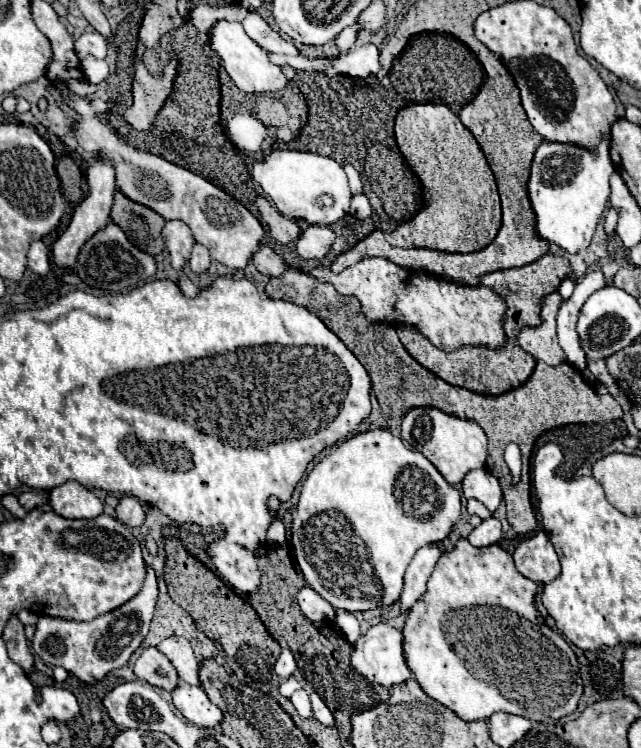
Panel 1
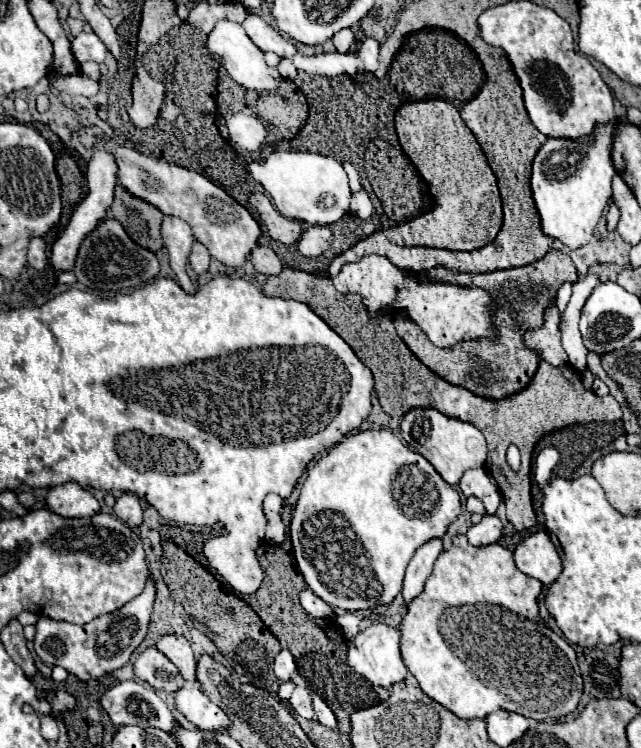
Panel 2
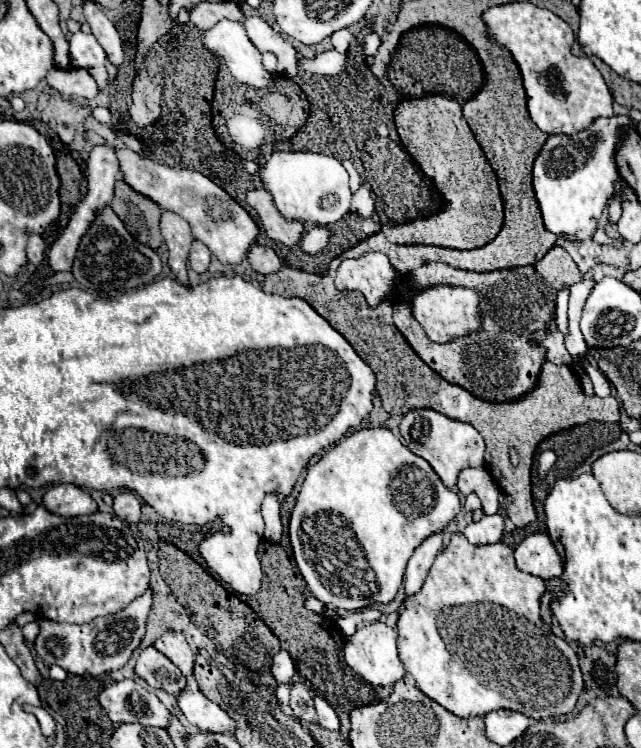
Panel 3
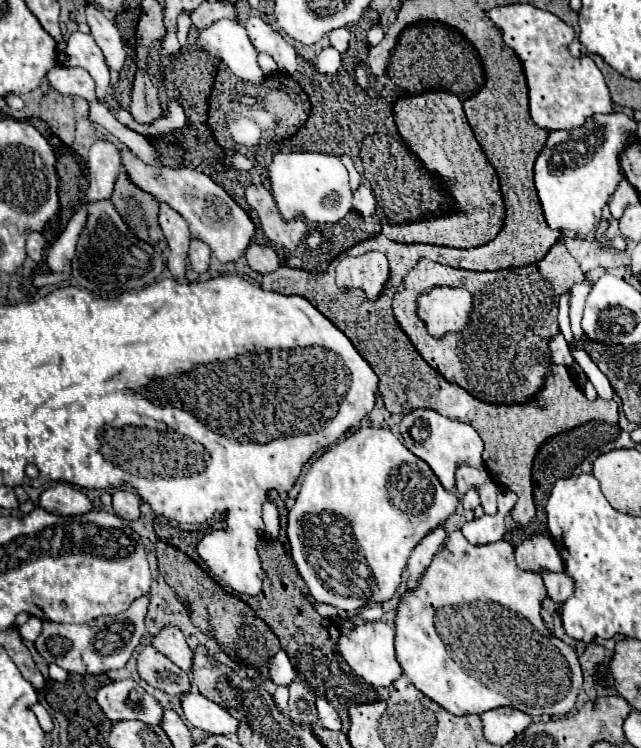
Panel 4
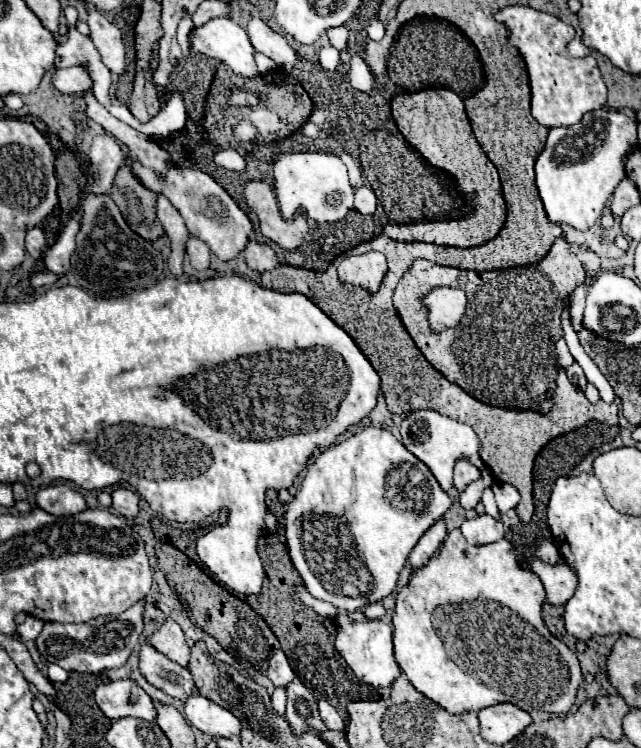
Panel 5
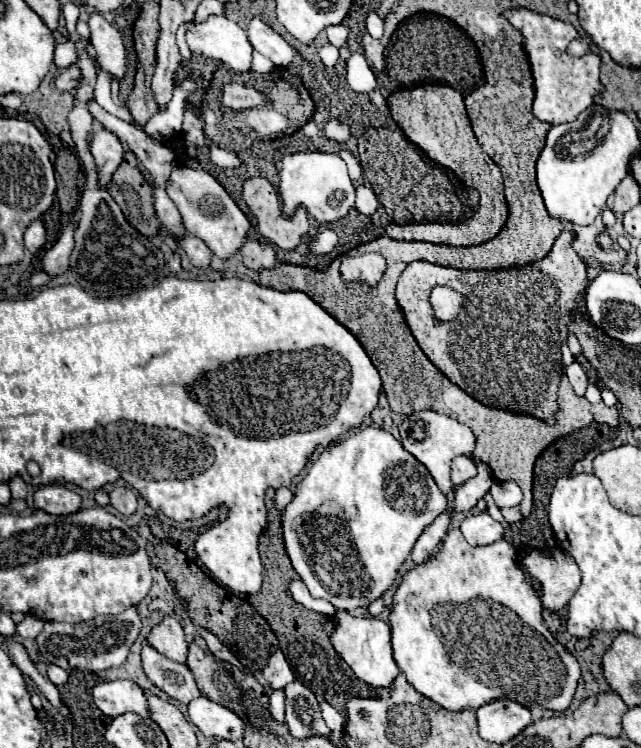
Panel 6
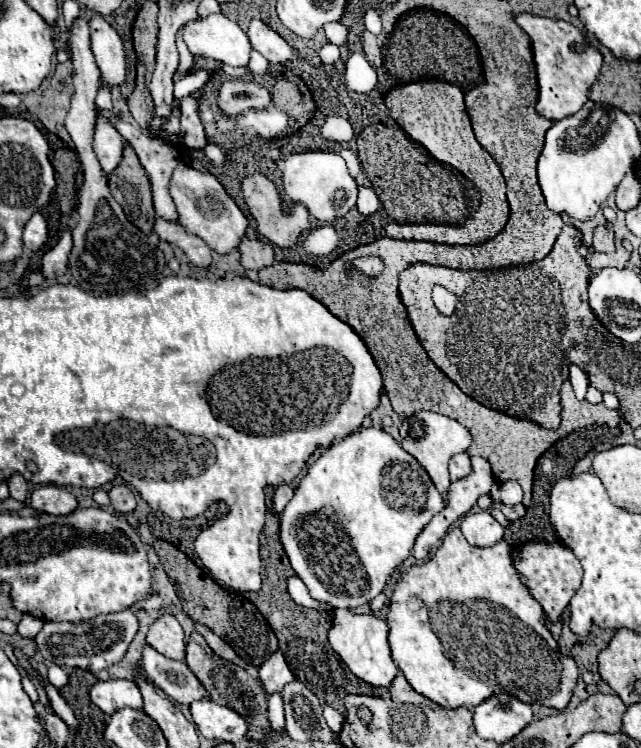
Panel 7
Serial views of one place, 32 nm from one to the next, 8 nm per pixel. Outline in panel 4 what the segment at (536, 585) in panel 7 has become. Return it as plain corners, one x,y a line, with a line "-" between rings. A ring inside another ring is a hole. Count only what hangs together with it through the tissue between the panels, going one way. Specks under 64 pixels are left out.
544,572
542,574
544,578
544,584
546,584
546,590
548,590
548,596
554,600
554,602
564,602
572,590
574,590
574,580
566,574
566,572

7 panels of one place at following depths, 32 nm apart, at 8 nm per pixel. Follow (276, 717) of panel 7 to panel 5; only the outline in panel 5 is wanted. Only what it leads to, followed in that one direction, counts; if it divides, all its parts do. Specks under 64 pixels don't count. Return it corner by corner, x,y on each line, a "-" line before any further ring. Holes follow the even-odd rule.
276,688
272,694
272,706
282,716
286,712
286,688

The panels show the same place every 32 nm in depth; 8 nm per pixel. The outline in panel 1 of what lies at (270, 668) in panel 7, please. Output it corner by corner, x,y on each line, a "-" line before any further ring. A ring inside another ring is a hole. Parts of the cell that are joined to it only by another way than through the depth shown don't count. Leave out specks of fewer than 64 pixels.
282,648
274,668
276,668
276,674
282,678
290,678
296,672
296,660
294,660
294,654
290,648

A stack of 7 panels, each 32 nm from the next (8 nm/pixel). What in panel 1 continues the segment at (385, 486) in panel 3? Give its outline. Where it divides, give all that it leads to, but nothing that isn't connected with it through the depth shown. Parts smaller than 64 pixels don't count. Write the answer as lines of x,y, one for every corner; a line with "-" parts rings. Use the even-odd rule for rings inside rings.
368,430
330,450
302,484
292,522
296,560
312,586
334,608
366,612
394,604
404,586
404,572
416,550
440,544
460,518
460,492
418,450
410,450
390,430

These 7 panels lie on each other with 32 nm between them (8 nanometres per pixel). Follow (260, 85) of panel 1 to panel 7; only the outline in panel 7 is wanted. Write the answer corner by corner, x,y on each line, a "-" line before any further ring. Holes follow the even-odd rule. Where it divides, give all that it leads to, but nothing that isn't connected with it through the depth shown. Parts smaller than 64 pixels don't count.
210,14
184,26
184,42
192,54
214,58
228,66
248,66
250,40
246,32
224,14

